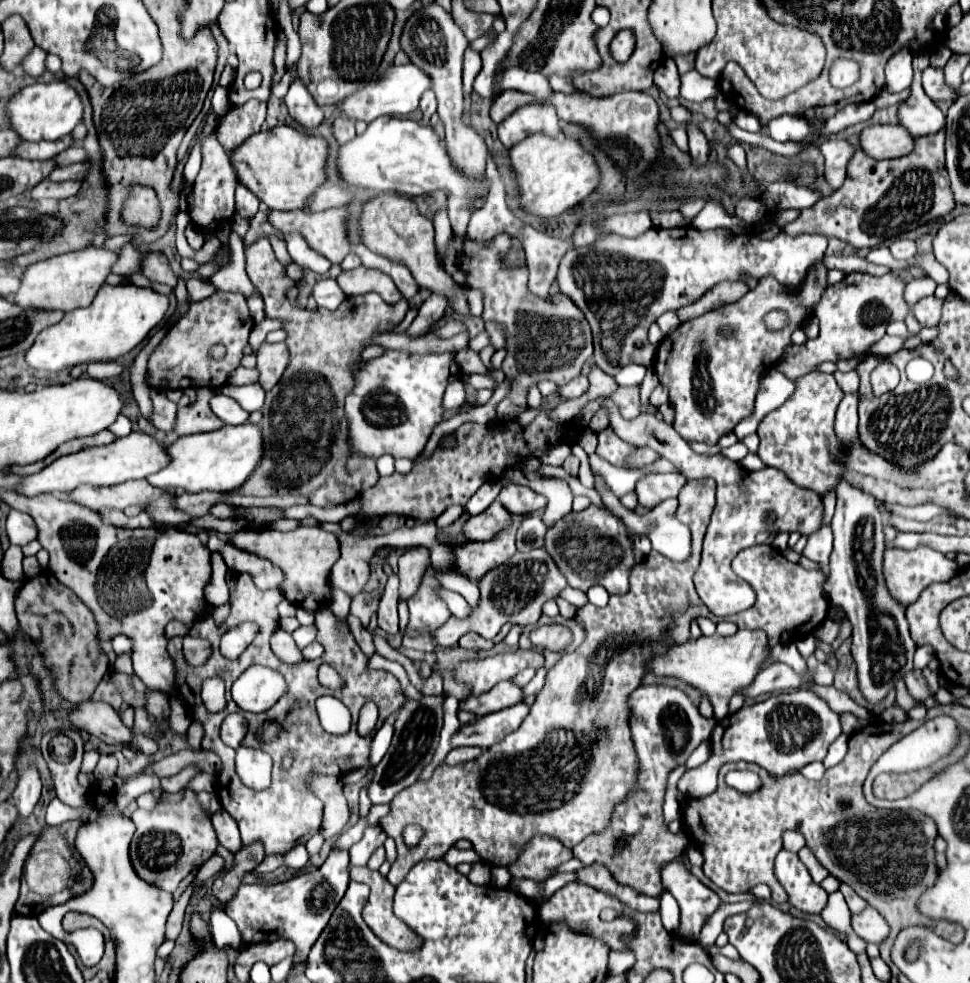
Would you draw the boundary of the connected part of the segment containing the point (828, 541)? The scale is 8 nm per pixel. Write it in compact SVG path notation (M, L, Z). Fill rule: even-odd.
M821 526L807 538L807 546L803 548L803 556L809 560L821 562L825 574L829 574L829 554L833 550L833 534L829 526Z

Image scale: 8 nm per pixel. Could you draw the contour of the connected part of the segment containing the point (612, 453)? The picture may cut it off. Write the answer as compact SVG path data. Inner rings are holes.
M607 426L605 430L597 432L599 444L597 444L597 456L607 460L613 466L621 466L621 468L629 468L629 458L631 454L637 450L637 446L621 440L611 426Z

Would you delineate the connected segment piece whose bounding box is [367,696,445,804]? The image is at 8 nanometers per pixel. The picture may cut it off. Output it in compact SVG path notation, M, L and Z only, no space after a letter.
M421 696L419 700L405 698L403 706L395 714L395 734L391 746L383 756L383 760L373 770L373 778L367 790L373 804L391 802L393 796L399 794L403 788L411 786L417 780L419 772L431 762L443 726L443 700L445 696Z

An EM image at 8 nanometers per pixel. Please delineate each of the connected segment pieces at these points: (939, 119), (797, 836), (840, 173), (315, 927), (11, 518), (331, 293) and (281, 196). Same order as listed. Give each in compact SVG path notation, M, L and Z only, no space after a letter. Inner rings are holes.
M927 51L914 53L912 66L914 76L911 94L897 110L899 126L903 126L911 136L935 134L943 128L945 116L935 106L935 102L929 100L929 96L925 96L923 92L921 72L930 66L929 53Z
M789 830L789 832L783 836L783 848L785 848L785 850L798 853L803 846L805 846L805 838L801 836L801 832Z
M841 138L839 140L823 140L819 144L819 150L827 158L825 160L825 172L823 172L825 182L833 190L841 188L841 184L845 180L845 172L847 172L847 162L853 156L851 144L847 140L841 140Z
M335 850L323 862L321 868L299 874L287 882L279 884L245 884L225 906L227 916L237 924L243 944L273 942L277 938L287 938L295 944L297 954L293 966L307 962L307 954L321 930L327 926L333 910L341 902L349 884L349 852Z
M11 510L7 516L7 534L11 544L25 546L31 540L37 540L37 524L33 524L33 518L29 514Z
M333 278L319 280L315 284L315 288L313 288L313 296L315 296L315 300L317 300L319 306L329 308L329 310L335 310L345 300L343 290L339 288L339 284Z
M275 126L249 136L237 152L229 152L237 180L251 190L259 202L271 210L299 210L305 208L309 196L325 182L327 142L321 136L297 132L291 126Z

